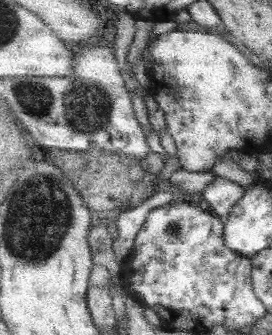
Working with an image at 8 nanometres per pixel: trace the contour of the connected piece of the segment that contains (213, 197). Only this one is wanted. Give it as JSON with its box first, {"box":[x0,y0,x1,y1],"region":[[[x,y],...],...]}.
{"box":[202,176,244,220],"region":[[[215,176],[211,184],[204,188],[202,194],[213,212],[225,220],[228,218],[233,205],[244,195],[244,186]]]}

